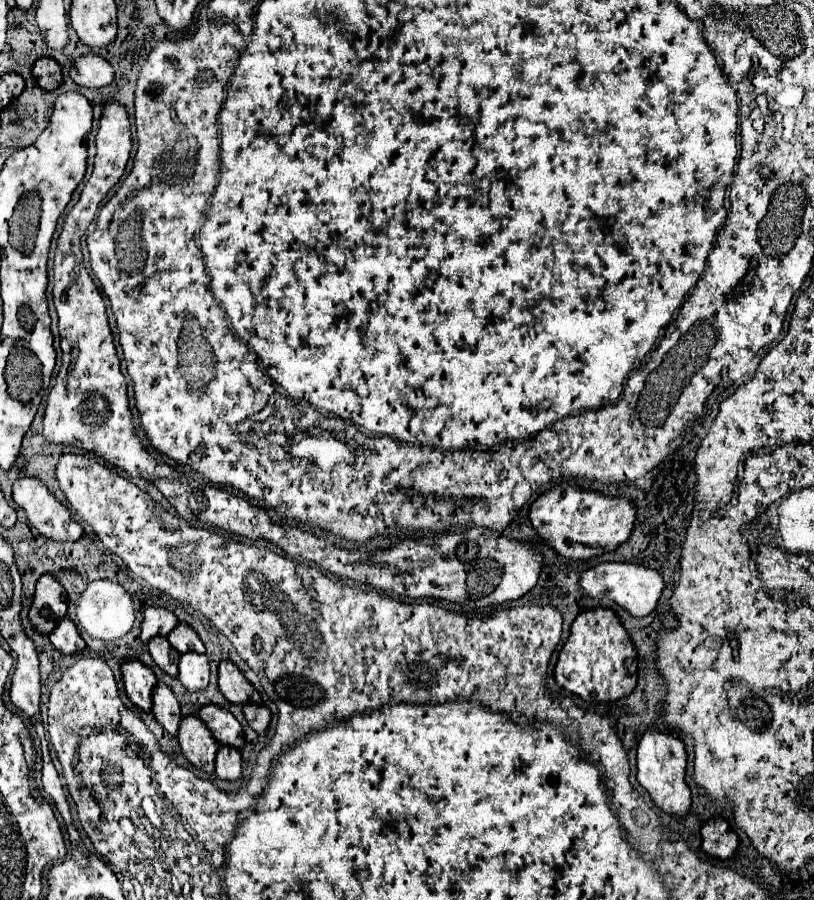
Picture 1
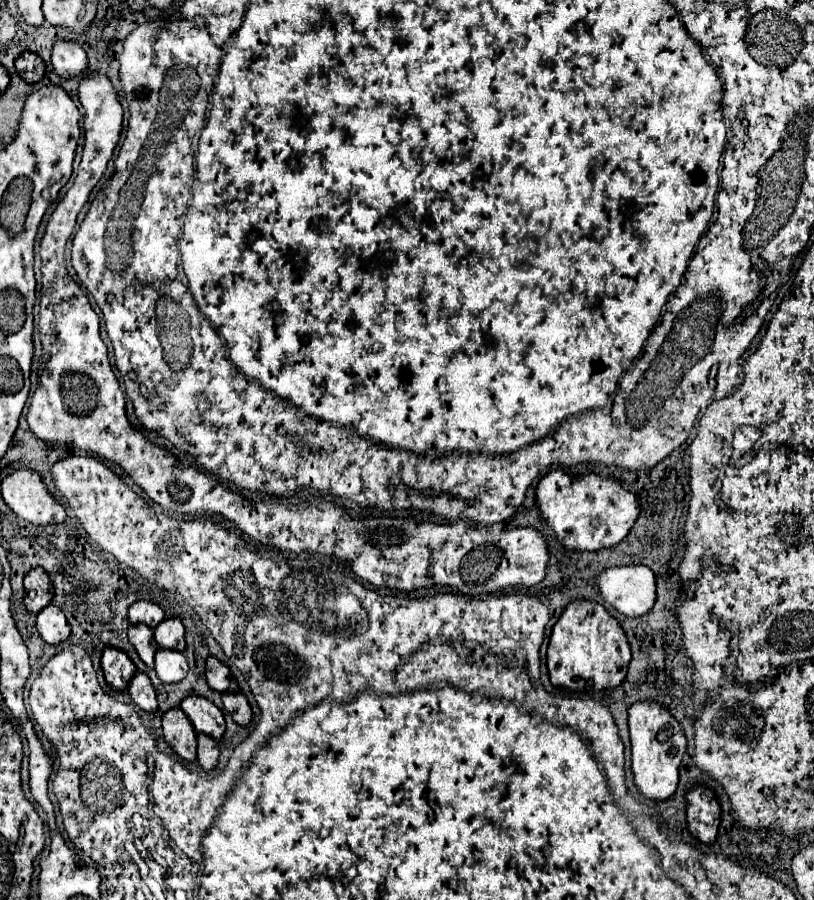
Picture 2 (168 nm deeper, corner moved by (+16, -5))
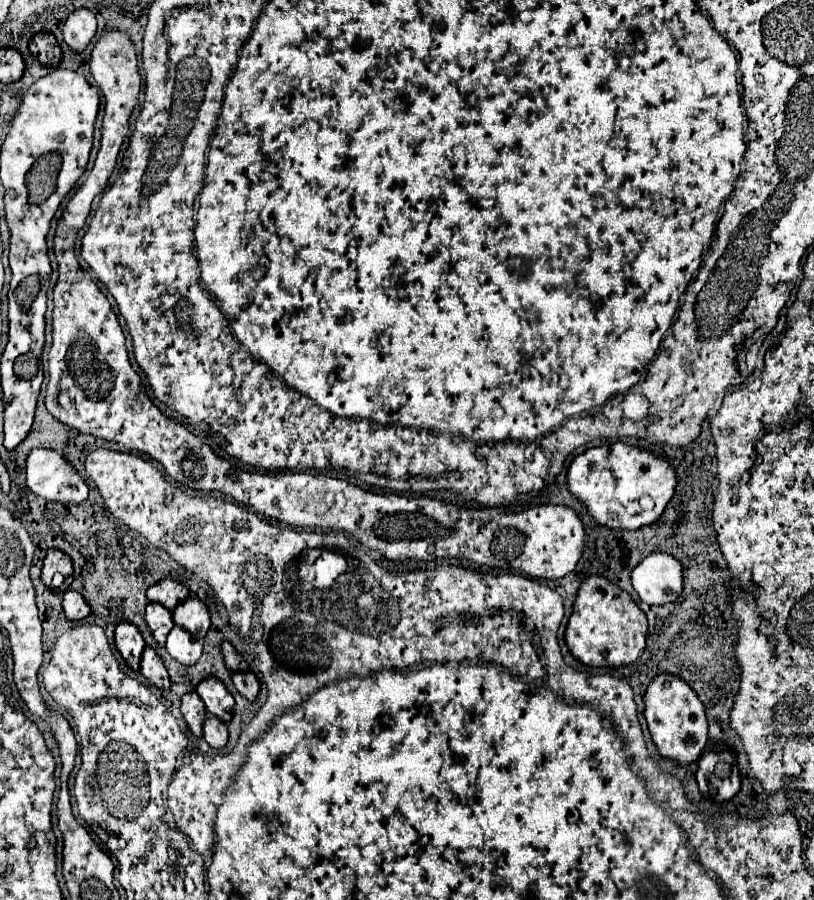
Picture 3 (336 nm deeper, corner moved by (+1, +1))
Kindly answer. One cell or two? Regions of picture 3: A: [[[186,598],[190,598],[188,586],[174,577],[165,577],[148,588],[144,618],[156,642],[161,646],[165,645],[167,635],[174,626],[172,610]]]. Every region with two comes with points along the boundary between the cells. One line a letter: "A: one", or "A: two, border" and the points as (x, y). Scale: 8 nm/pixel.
A: two, border (147, 602), (149, 600), (156, 601), (171, 610)

